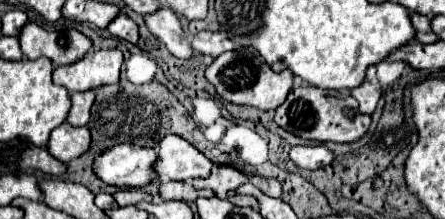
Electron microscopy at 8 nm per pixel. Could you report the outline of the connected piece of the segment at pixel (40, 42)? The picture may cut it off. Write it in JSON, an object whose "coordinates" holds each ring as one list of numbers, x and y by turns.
{"coordinates":[[26,23,20,31,20,45,28,59,48,57,58,67,80,61,92,47,92,41,76,29,46,31,36,23]]}

